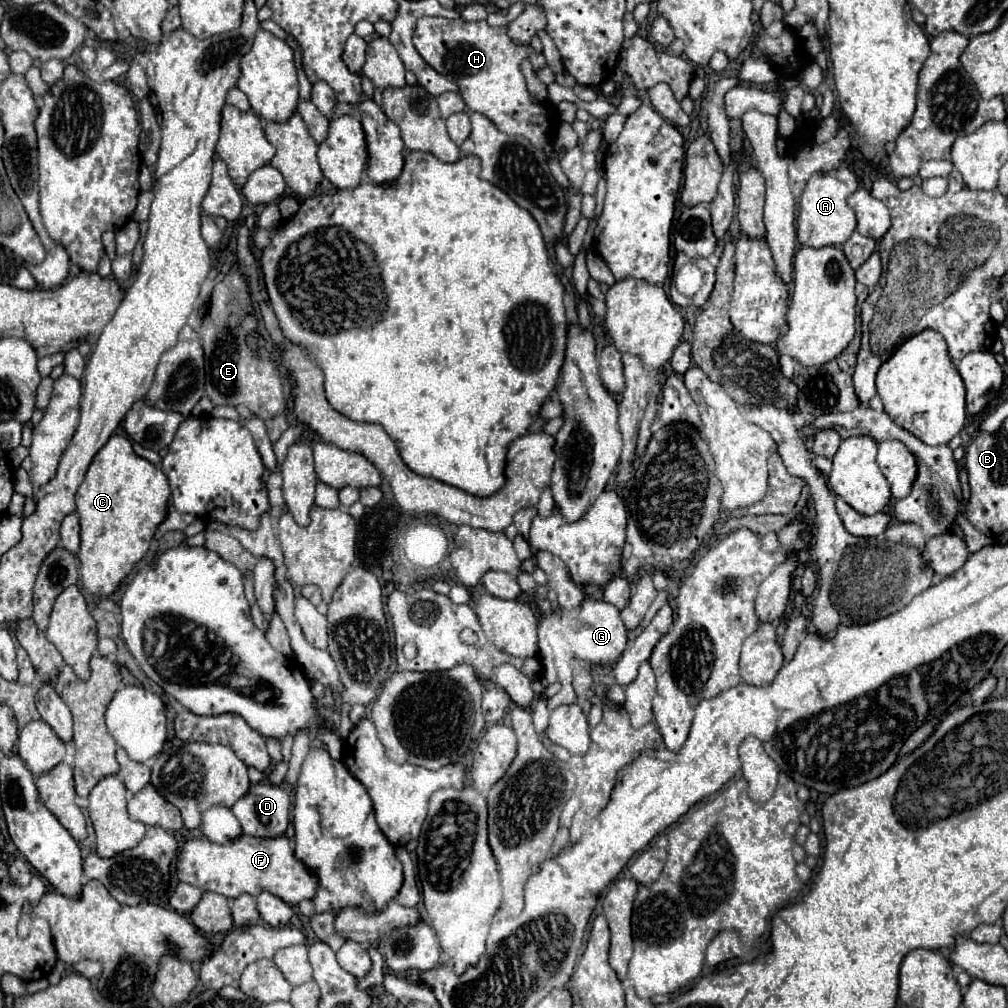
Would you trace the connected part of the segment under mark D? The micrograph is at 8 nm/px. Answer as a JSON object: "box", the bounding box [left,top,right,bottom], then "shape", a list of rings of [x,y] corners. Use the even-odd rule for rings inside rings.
{"box":[231,782,289,838],"shape":[[[259,782],[231,806],[241,828],[249,836],[273,838],[285,834],[289,826],[289,794],[275,784]]]}

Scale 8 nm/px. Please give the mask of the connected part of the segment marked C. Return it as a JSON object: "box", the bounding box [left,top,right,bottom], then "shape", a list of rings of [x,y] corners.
{"box":[75,436,169,596],"shape":[[[111,436],[93,458],[75,494],[81,537],[79,574],[87,594],[109,596],[117,590],[121,580],[149,550],[157,526],[167,516],[169,498],[169,480],[163,470],[137,456],[127,436]]]}

